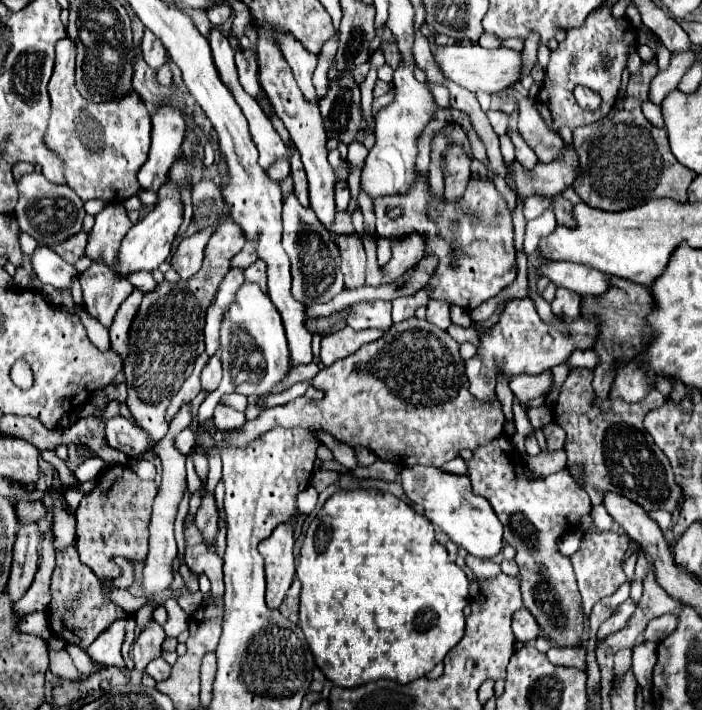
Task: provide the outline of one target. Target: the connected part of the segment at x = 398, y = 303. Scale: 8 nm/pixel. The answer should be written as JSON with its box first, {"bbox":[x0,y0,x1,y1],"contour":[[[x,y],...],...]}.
{"bbox":[393,288,427,322],"contour":[[[423,288],[421,292],[417,292],[415,296],[407,296],[407,298],[397,298],[393,300],[393,322],[401,322],[405,318],[411,318],[417,310],[417,306],[425,306],[427,300],[427,288]]]}

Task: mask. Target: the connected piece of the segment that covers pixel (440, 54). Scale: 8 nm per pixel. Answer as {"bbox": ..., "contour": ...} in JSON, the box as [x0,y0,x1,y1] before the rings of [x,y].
{"bbox":[437,44,521,92],"contour":[[[479,44],[473,46],[437,46],[437,64],[445,78],[457,82],[459,86],[477,92],[501,92],[505,88],[511,88],[521,82],[521,52],[515,52],[511,48],[481,48]]]}

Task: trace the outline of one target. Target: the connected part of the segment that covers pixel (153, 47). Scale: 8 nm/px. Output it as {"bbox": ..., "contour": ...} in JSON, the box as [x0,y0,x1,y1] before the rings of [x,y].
{"bbox":[141,30,167,70],"contour":[[[145,30],[145,34],[143,34],[141,52],[143,52],[145,62],[147,62],[153,70],[159,70],[159,68],[165,64],[165,60],[167,60],[167,52],[163,50],[163,44],[151,34],[151,30]]]}

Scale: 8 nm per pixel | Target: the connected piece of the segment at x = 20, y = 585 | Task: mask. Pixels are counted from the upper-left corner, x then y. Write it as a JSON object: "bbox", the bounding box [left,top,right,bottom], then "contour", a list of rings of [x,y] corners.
{"bbox":[7,522,39,602],"contour":[[[35,522],[25,524],[17,530],[11,578],[7,584],[11,602],[17,602],[27,592],[27,586],[31,586],[31,578],[39,568],[39,540],[39,528]]]}

